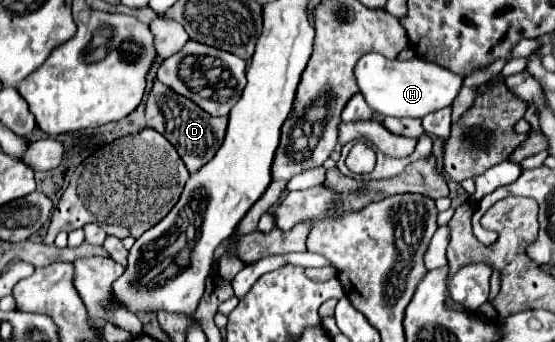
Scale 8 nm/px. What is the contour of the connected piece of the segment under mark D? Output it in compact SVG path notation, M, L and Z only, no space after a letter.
M158 79L154 81L152 93L148 95L146 121L148 121L148 127L162 133L176 147L180 159L184 161L184 165L188 167L190 173L196 173L202 165L206 165L216 155L216 151L220 149L220 145L224 141L226 125L228 125L228 117L208 115L206 111L196 107L196 103L192 103L190 99L184 99L172 91L168 91L168 87L164 87Z

